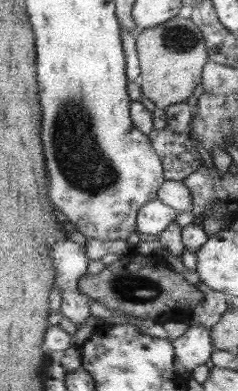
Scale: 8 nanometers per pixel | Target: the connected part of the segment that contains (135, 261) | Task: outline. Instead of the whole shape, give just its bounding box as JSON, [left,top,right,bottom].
[76,248,204,326]

